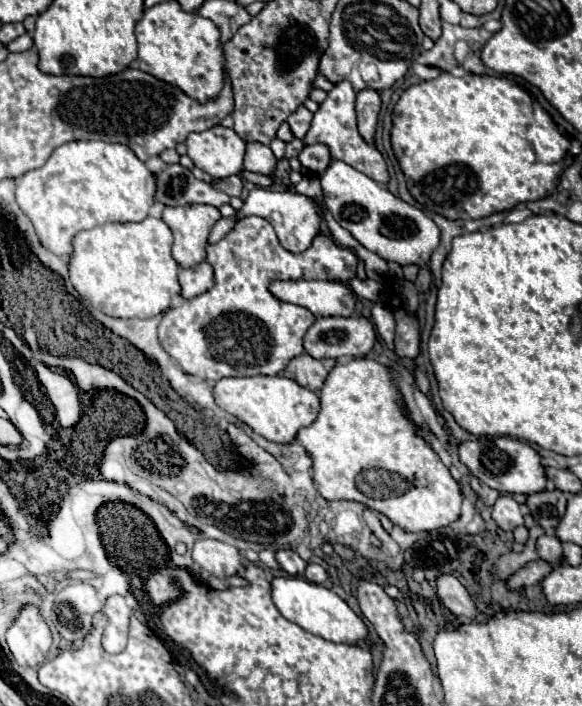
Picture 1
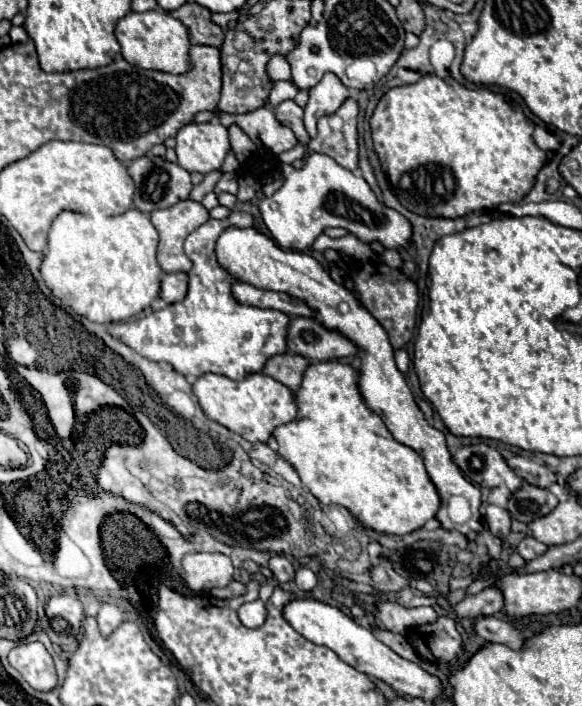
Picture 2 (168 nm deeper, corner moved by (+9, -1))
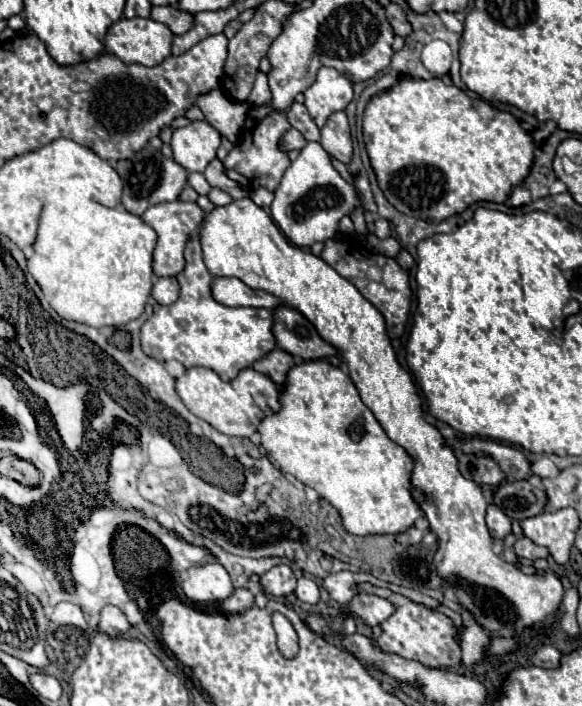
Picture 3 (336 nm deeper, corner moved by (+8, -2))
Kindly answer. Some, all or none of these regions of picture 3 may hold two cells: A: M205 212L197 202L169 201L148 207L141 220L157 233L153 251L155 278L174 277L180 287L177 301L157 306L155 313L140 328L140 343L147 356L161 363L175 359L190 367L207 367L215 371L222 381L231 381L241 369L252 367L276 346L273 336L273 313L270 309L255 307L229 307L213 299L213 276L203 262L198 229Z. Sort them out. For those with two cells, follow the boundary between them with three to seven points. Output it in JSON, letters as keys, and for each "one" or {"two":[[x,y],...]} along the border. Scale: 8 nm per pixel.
{"A":{"two":[[196,233],[185,243],[183,250],[184,265],[176,275]]}}

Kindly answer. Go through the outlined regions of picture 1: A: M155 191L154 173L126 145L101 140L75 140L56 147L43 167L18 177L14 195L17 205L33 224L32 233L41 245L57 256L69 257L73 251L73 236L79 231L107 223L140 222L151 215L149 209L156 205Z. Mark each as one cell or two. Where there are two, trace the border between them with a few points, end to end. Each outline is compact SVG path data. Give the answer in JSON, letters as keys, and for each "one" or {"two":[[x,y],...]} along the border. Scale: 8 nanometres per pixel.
{"A":"one"}

